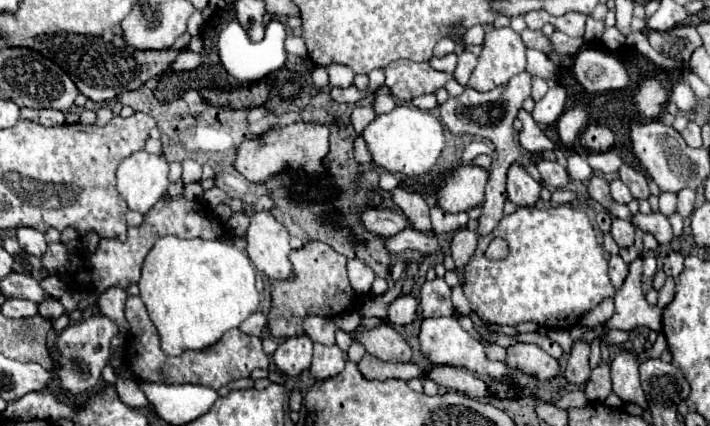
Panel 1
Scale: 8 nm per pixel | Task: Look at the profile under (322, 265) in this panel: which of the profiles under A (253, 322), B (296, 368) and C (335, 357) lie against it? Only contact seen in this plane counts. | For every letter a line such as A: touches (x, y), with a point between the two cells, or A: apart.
A: touches (266, 324)
B: touches (294, 336)
C: apart

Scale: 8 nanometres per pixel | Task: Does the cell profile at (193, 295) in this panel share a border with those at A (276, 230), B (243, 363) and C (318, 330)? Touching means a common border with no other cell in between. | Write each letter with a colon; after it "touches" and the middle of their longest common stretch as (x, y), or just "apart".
A: touches (251, 262)
B: touches (160, 336)
C: apart

